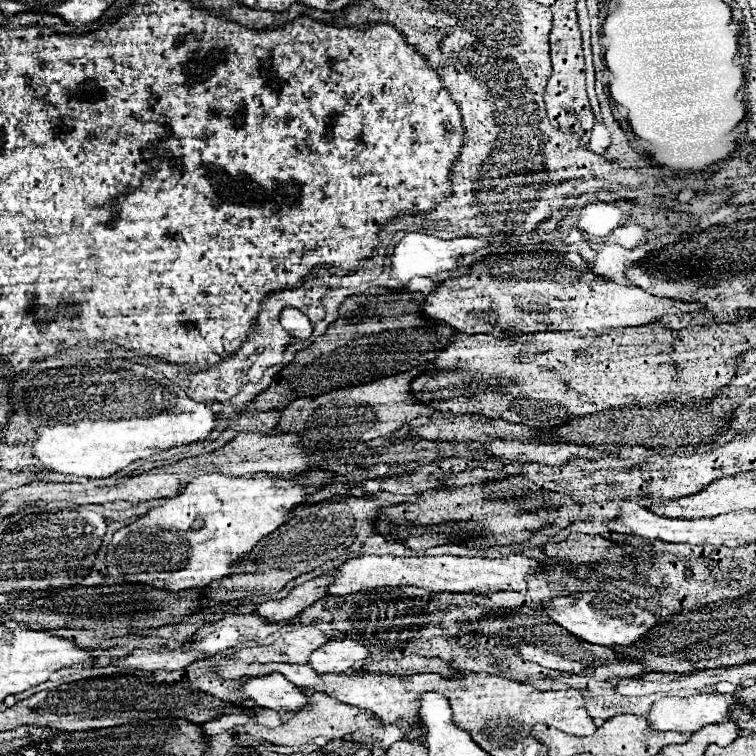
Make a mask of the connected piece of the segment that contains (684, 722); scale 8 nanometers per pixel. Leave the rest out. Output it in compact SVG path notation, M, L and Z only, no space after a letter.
M733 695L665 697L657 701L647 719L657 731L697 731L711 723L729 721L729 711L739 699Z

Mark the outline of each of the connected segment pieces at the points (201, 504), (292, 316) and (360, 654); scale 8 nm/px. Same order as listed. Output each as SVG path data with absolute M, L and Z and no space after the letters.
M203 475L189 483L181 497L173 497L163 505L151 509L135 523L119 529L109 547L109 577L133 579L157 589L181 591L201 589L217 579L233 575L233 565L239 563L265 535L293 517L293 509L309 503L309 489L303 483L281 477L229 477L229 475Z
M293 307L281 313L281 325L295 339L309 339L313 333L311 321L299 309L293 309Z
M341 639L341 641L331 641L329 645L313 651L309 667L313 667L317 673L345 673L351 675L355 669L355 661L363 661L371 657L371 651L363 647L361 643L353 639Z

